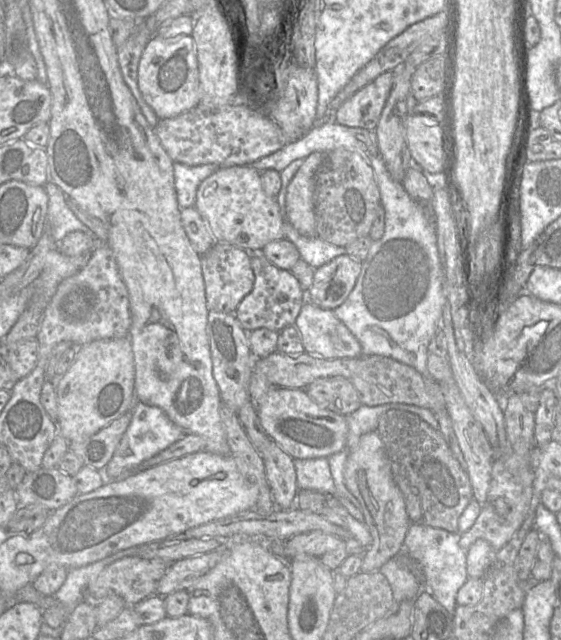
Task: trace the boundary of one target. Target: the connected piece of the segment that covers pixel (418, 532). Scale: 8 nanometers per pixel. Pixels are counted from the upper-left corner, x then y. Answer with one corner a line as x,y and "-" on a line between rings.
411,523
403,542
403,553
417,563
421,572
420,581
423,589
427,589
432,596
453,617
457,606
458,590
467,581
467,553
459,545
460,534
451,533
441,528

